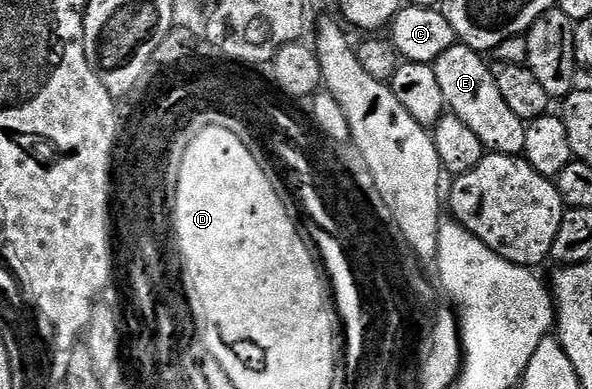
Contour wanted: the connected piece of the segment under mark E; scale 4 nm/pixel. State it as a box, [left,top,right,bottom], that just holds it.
[433,45,524,155]

